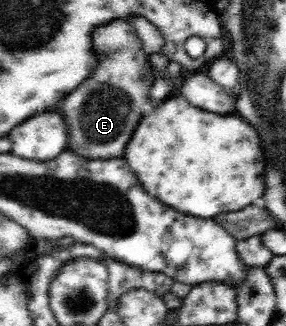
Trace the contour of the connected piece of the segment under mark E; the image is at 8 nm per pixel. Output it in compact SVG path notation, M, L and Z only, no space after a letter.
M123 18L95 26L91 47L95 61L89 78L63 96L61 104L68 126L68 147L82 158L121 158L151 100L154 74L150 54L143 47L137 30Z

